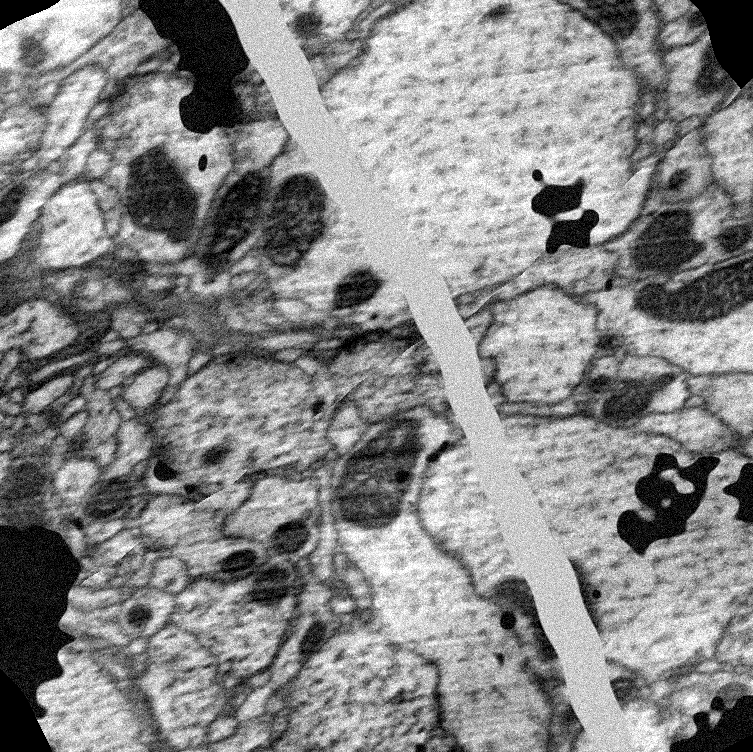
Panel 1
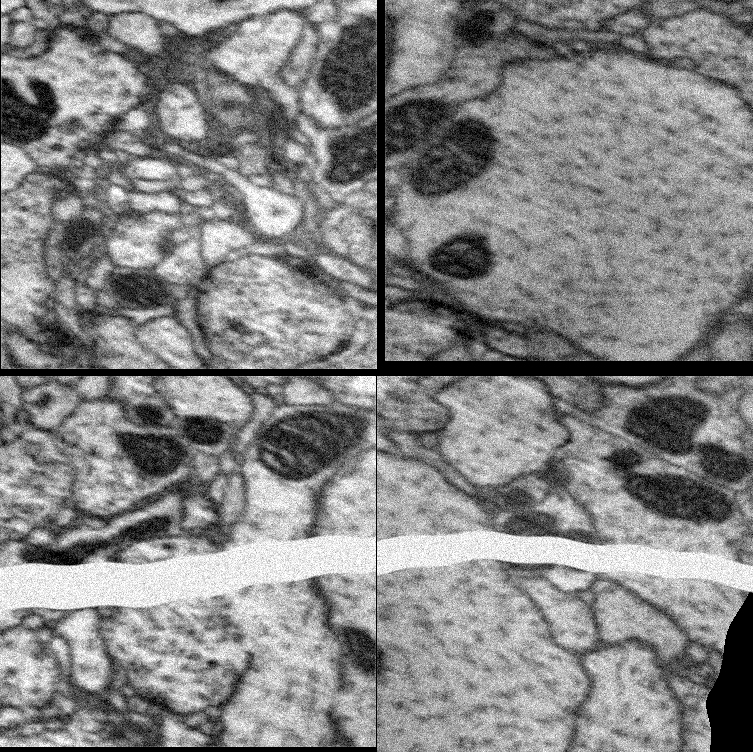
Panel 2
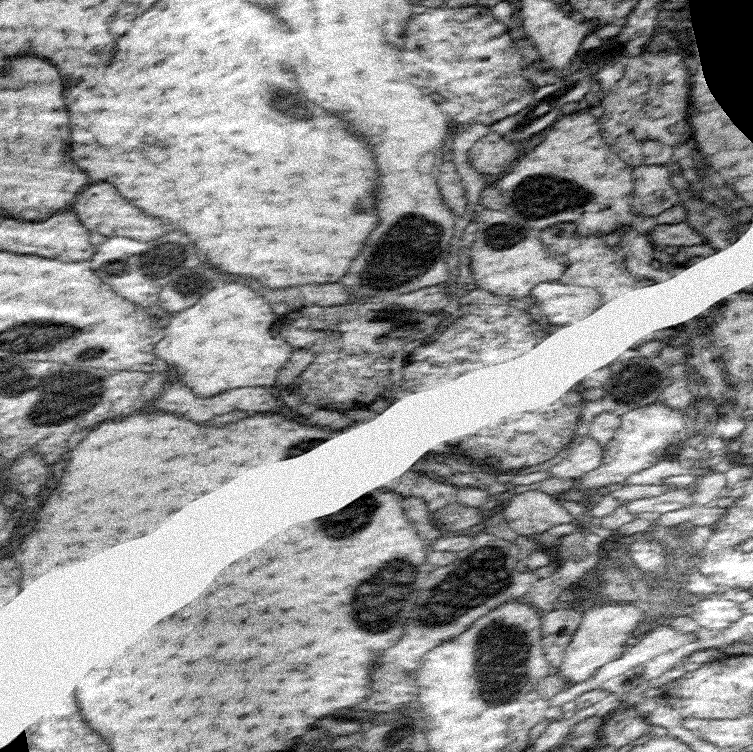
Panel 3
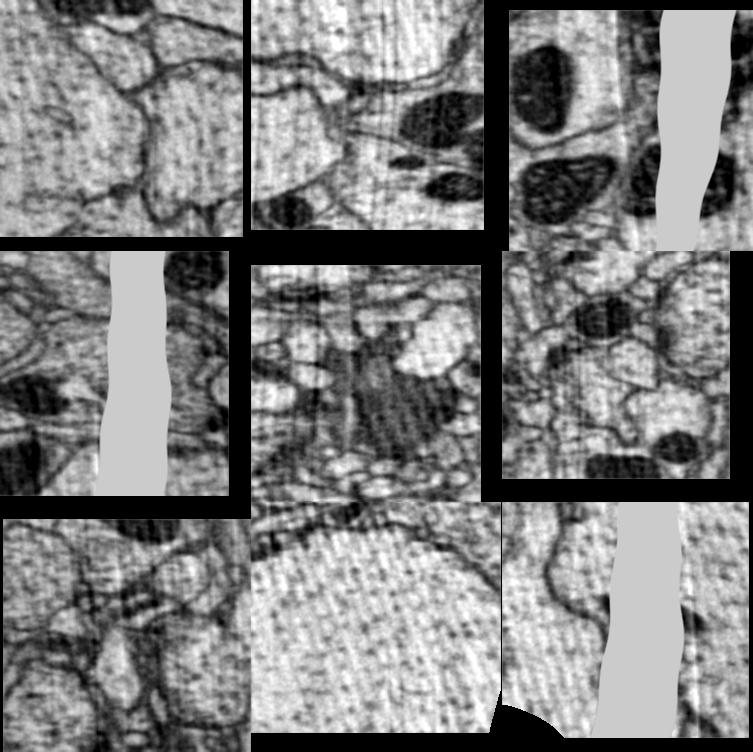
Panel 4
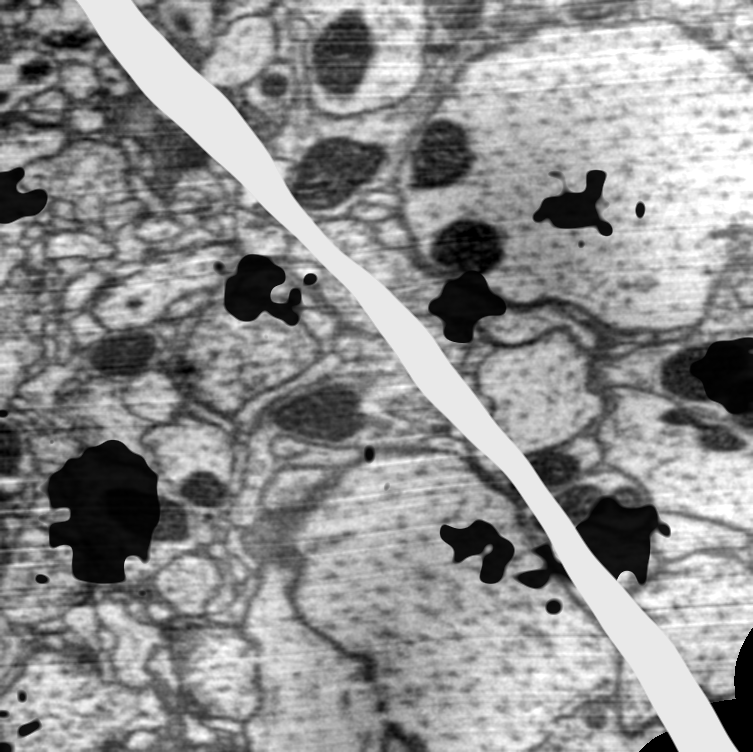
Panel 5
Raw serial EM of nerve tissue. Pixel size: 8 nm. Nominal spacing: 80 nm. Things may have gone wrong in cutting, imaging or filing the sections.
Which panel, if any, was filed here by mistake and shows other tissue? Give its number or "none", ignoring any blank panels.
none

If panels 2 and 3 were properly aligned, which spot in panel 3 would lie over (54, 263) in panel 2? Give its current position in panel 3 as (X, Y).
(724, 369)

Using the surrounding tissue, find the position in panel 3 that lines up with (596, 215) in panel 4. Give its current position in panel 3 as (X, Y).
(440, 562)

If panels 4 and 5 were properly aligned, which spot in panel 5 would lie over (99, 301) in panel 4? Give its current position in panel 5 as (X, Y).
(416, 298)

